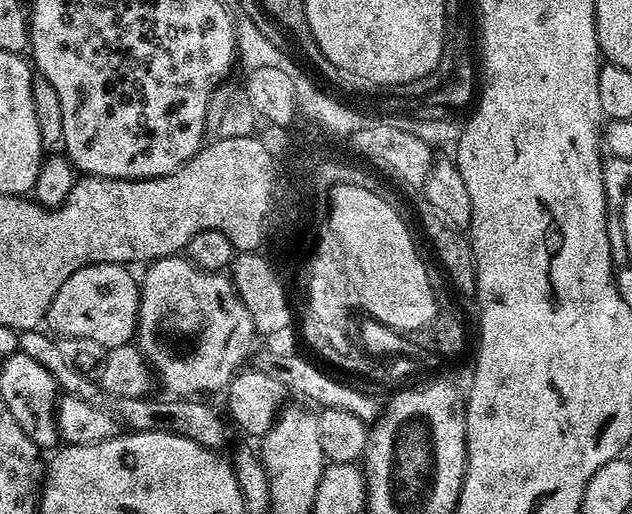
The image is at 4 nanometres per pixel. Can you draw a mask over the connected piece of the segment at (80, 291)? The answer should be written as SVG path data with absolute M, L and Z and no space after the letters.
M92 264L89 268L79 269L73 277L70 278L65 285L59 290L56 298L54 299L53 304L50 306L47 324L48 327L51 326L55 331L58 337L71 339L90 339L94 342L101 343L105 349L110 350L112 348L123 347L124 344L130 343L138 335L139 332L139 307L141 305L141 289L139 287L139 280L132 276L130 269L128 267L119 265L119 264Z

